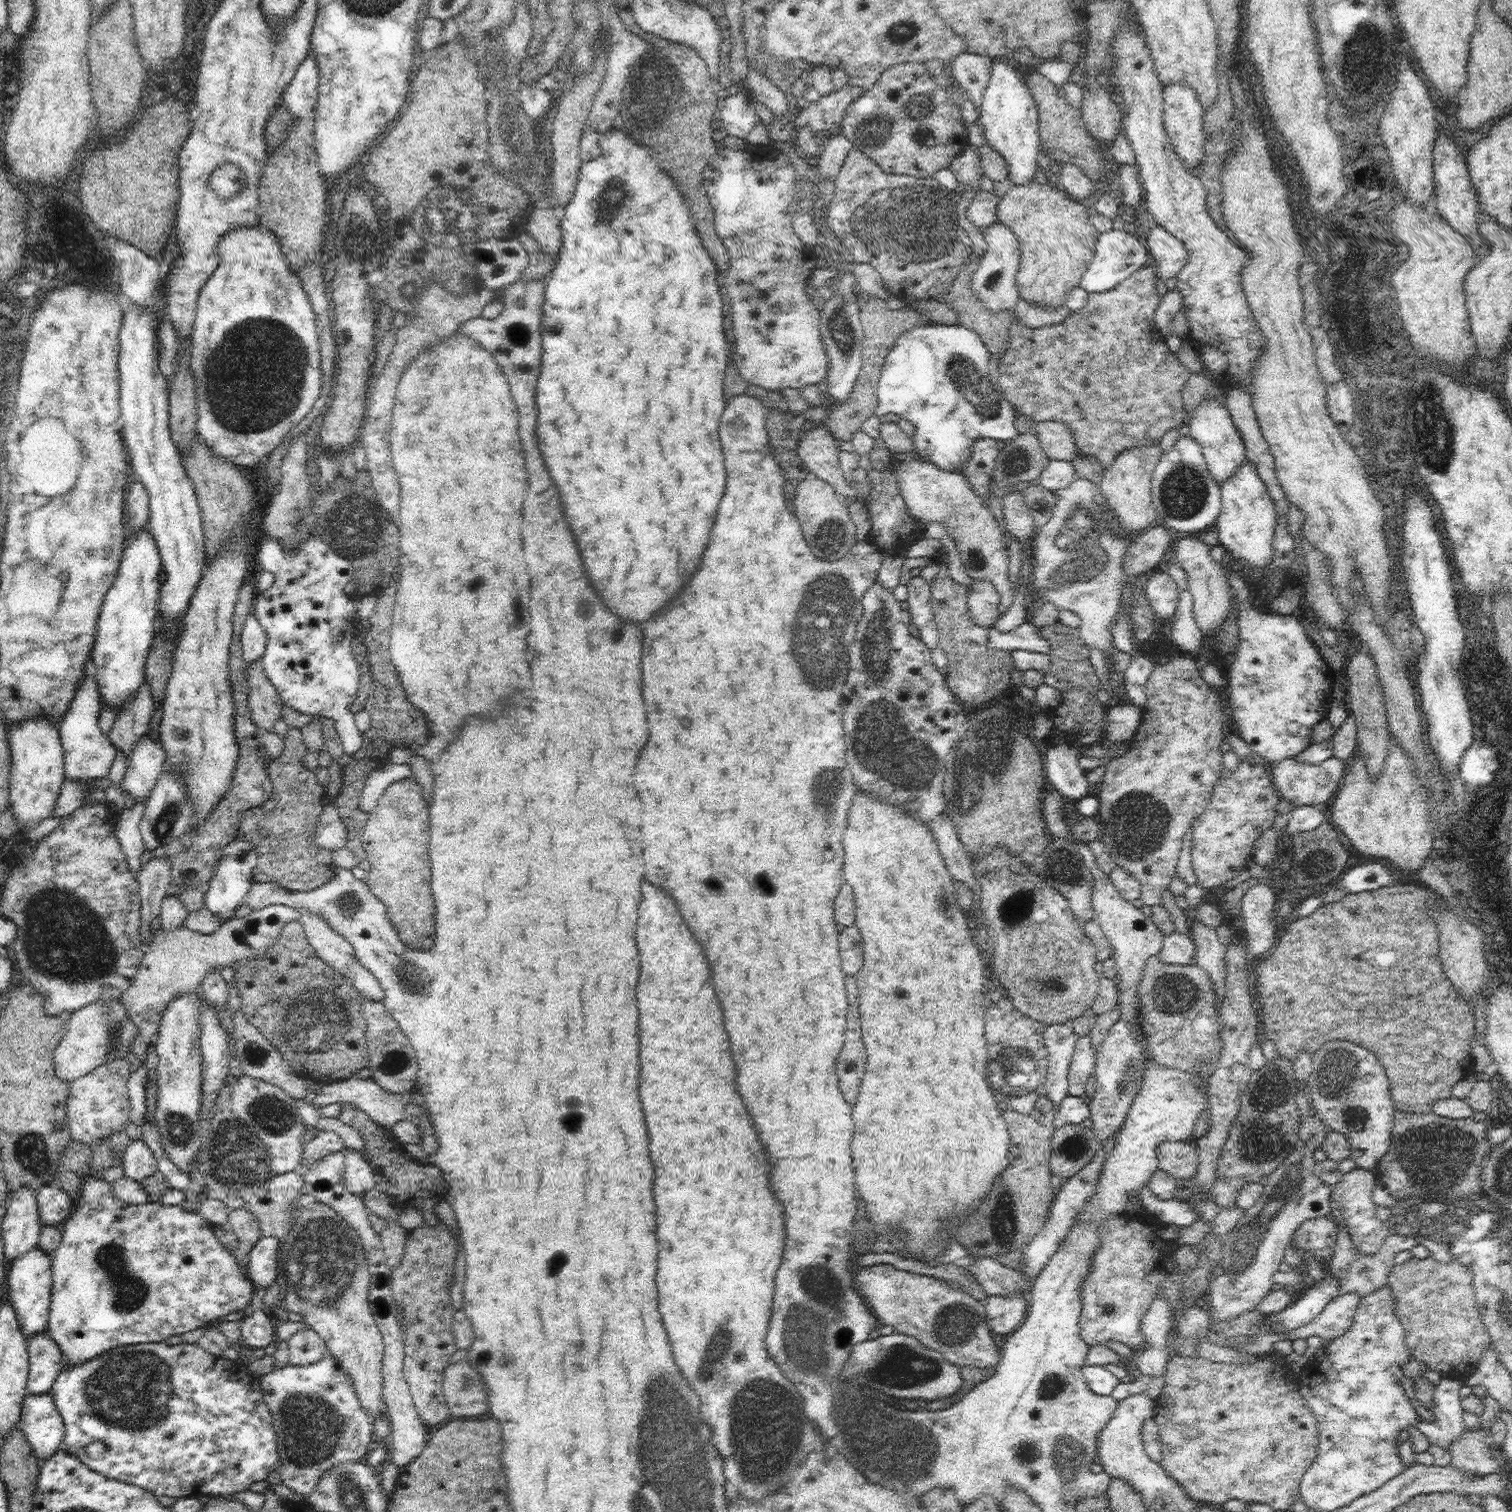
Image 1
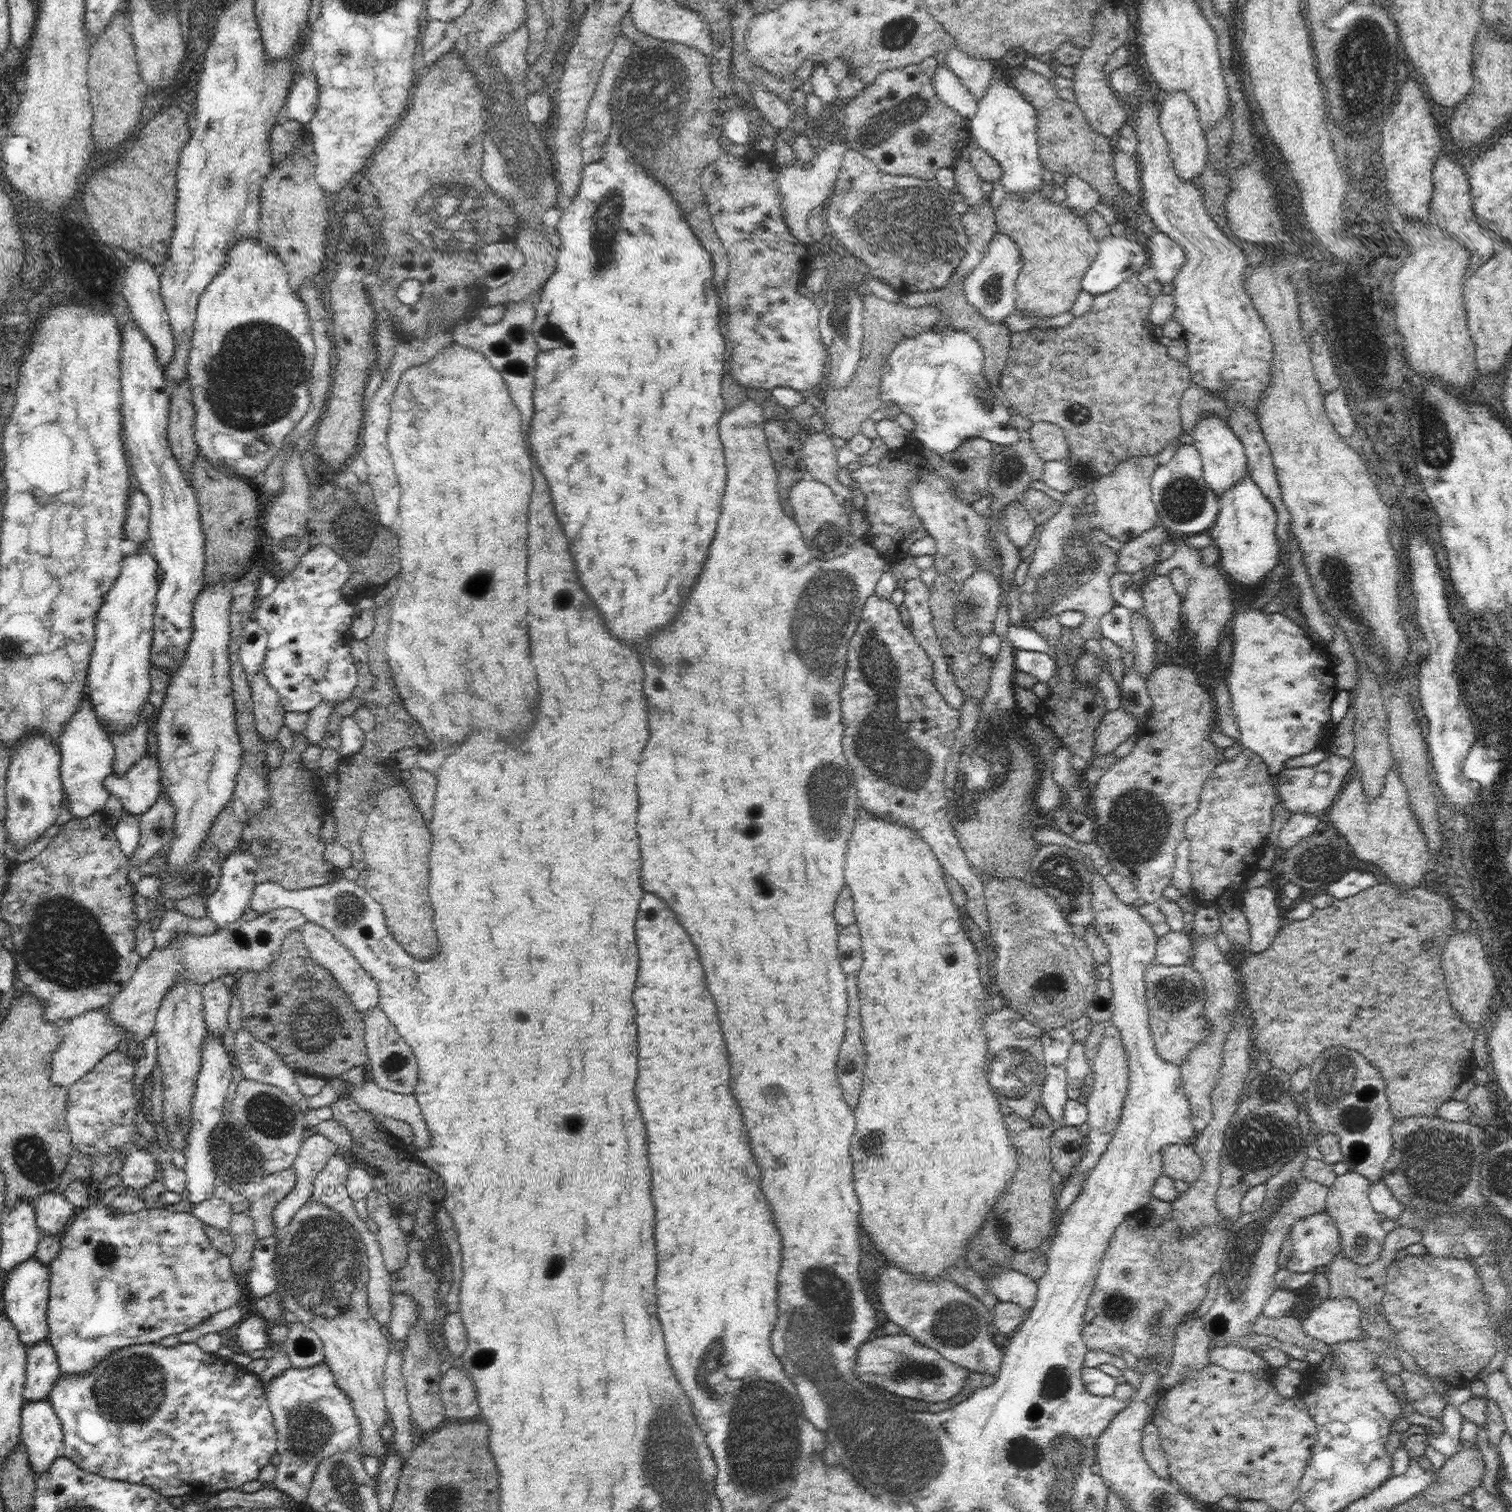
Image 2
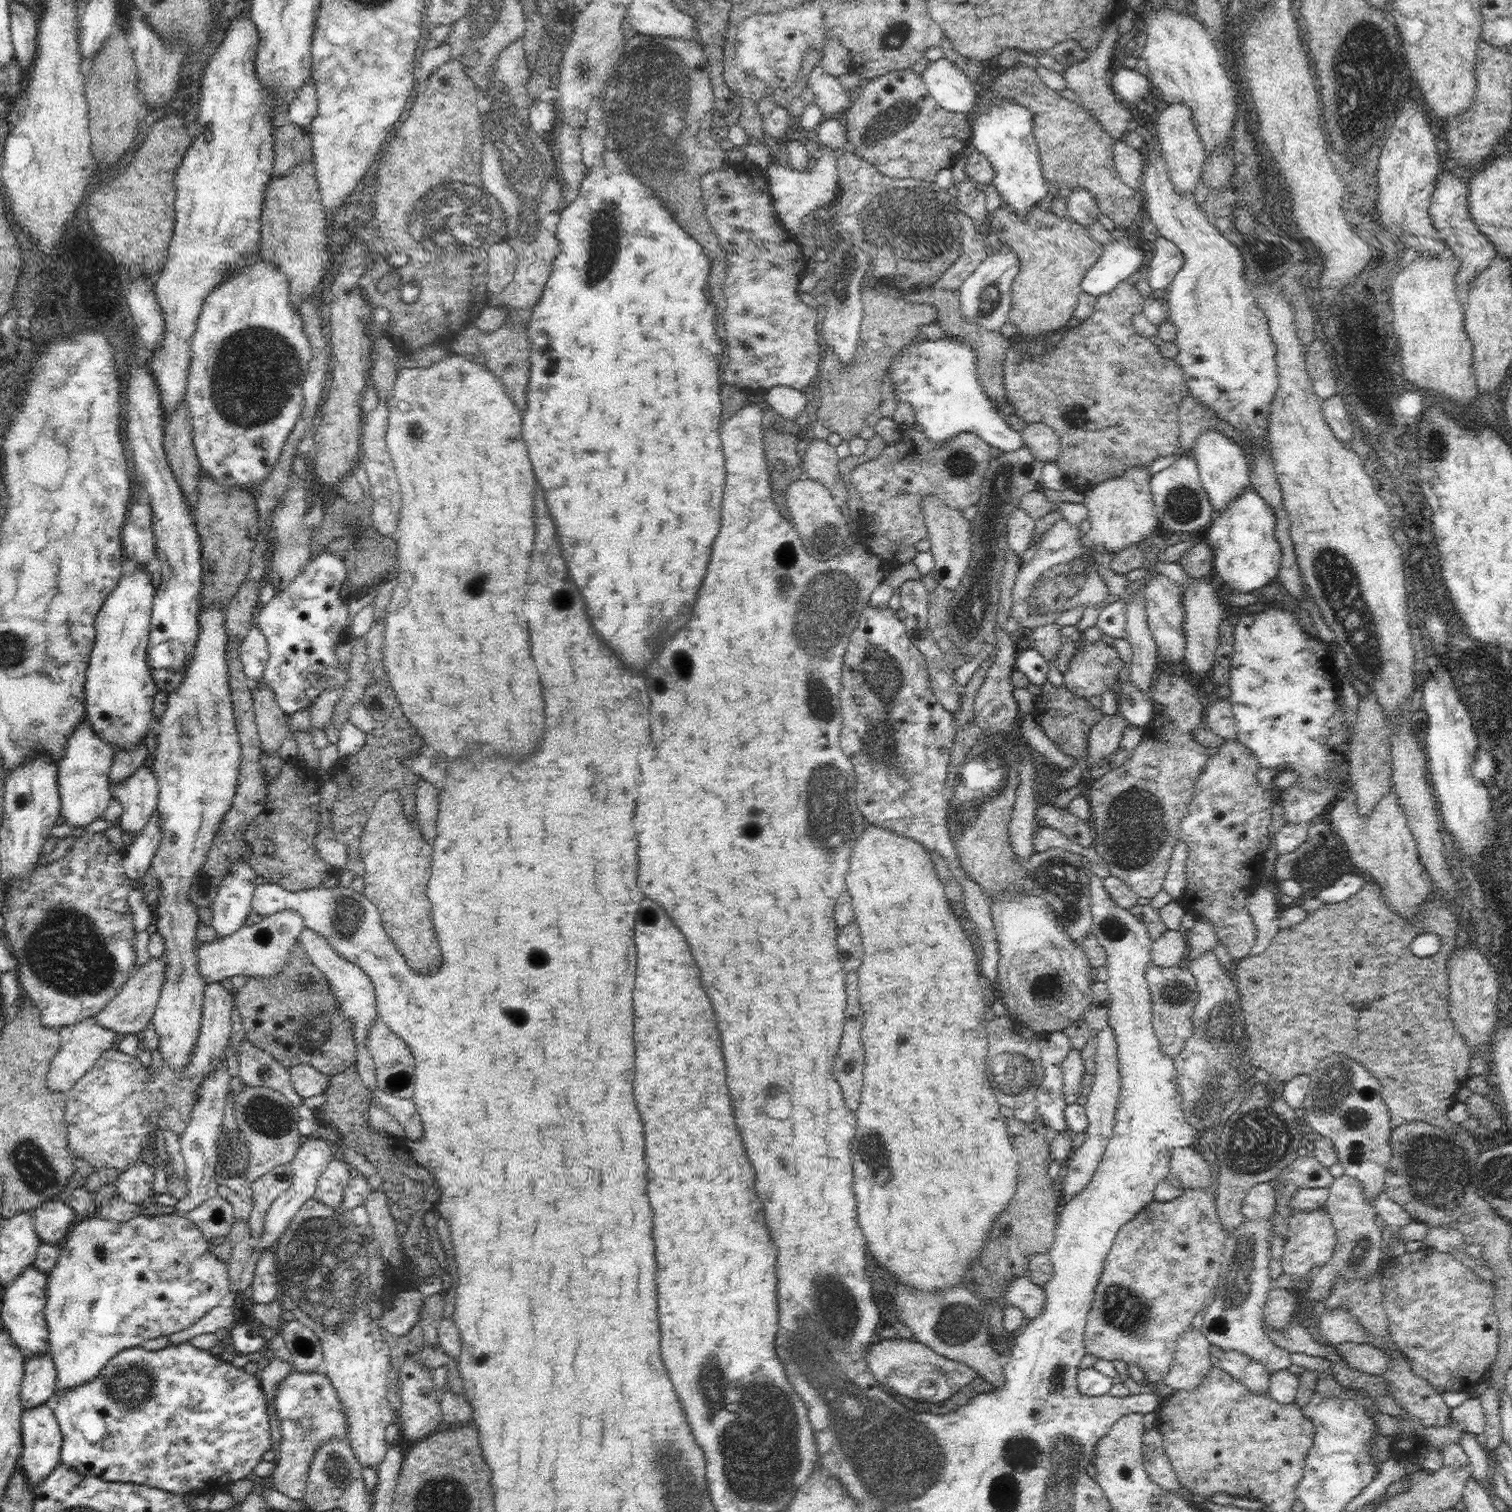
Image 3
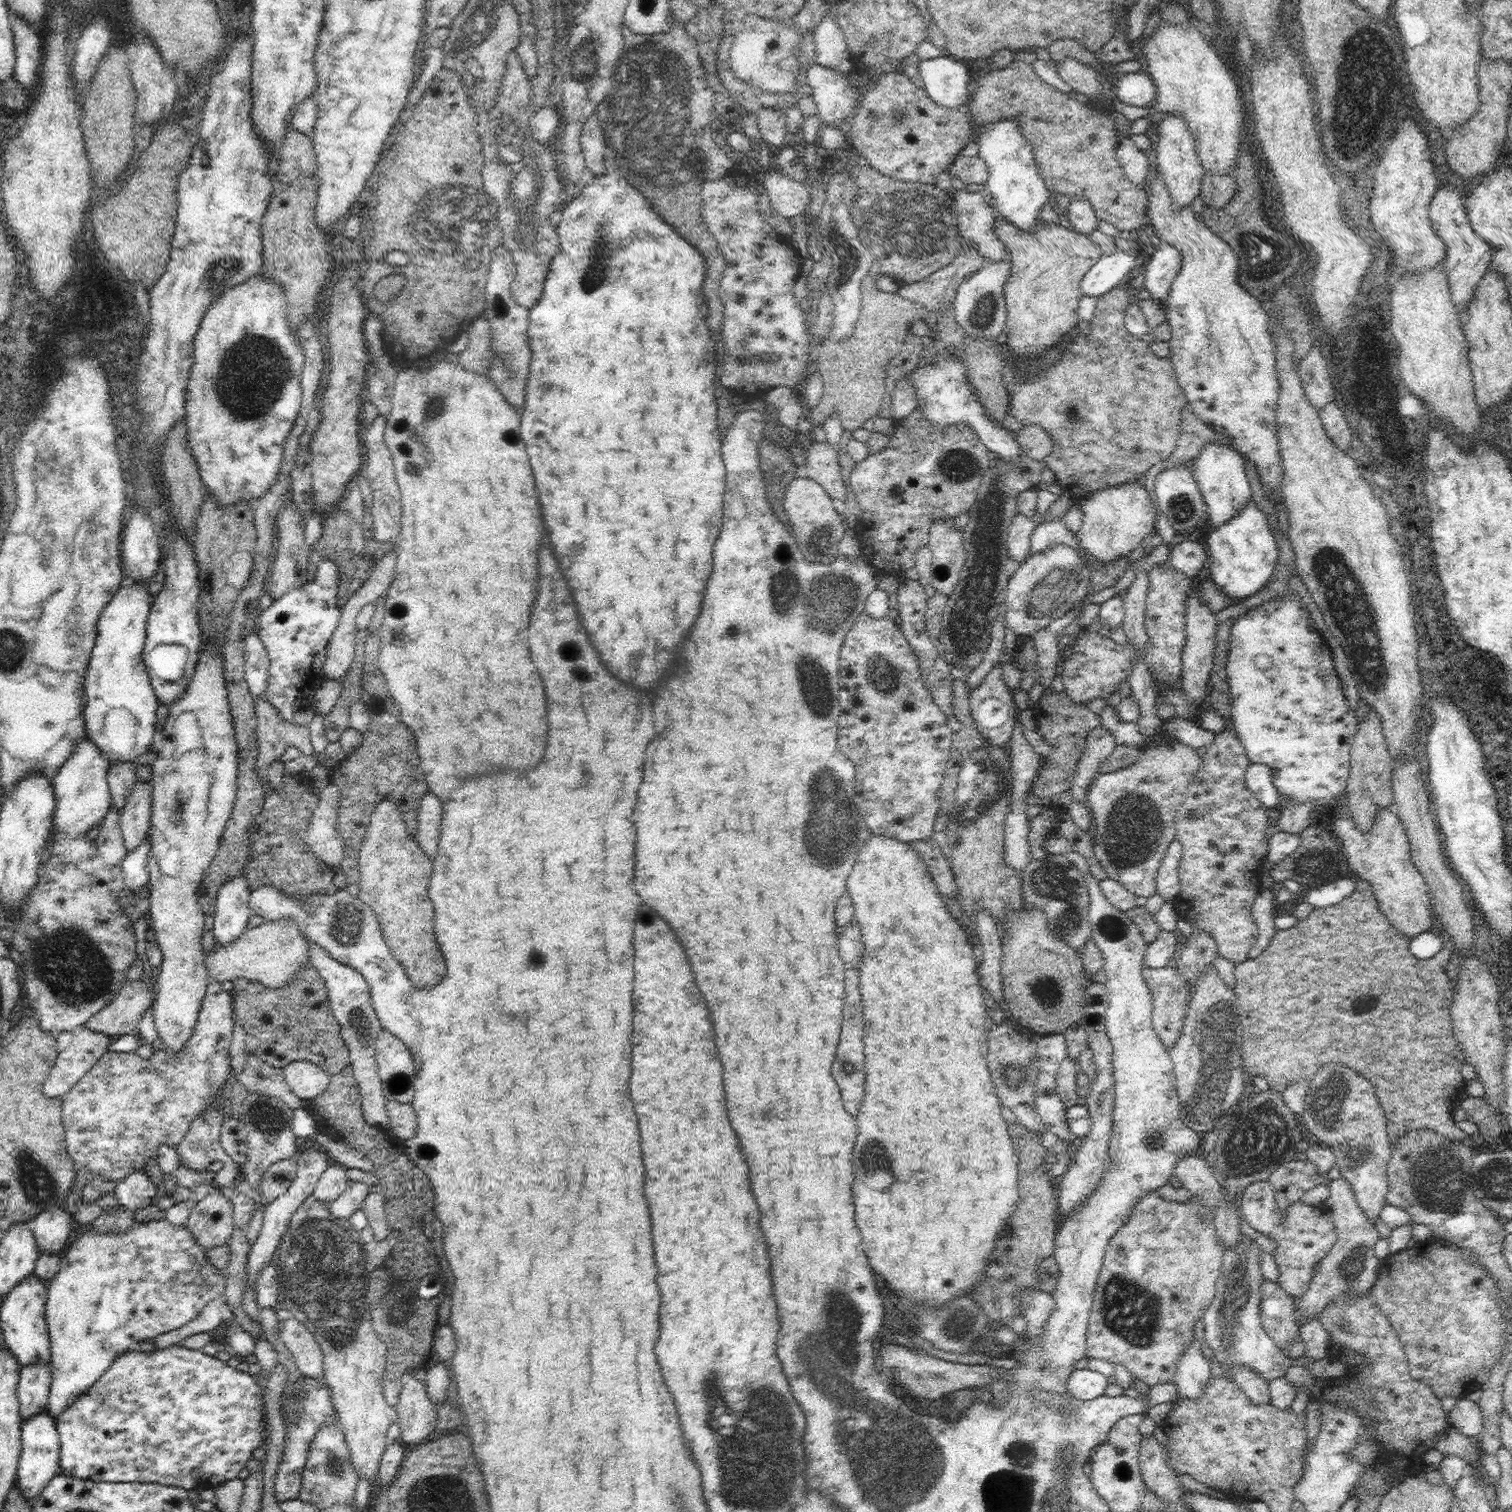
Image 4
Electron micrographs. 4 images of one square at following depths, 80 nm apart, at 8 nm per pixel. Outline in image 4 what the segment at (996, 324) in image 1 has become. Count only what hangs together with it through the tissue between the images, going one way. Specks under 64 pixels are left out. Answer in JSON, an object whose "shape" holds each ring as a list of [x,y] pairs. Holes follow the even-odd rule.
{"shape":[[[1118,287],[1098,297],[1090,321],[1090,335],[1081,332],[1072,339],[1052,369],[1040,375],[1027,374],[1026,377],[1018,373],[1022,366],[1016,361],[1004,361],[1000,352],[1002,344],[998,344],[996,338],[978,340],[965,334],[956,322],[953,302],[941,310],[937,324],[940,345],[945,352],[963,358],[967,381],[986,414],[1000,425],[1010,413],[1025,426],[1040,425],[1044,428],[1053,444],[1044,460],[1045,467],[1054,471],[1057,484],[1076,500],[1107,487],[1144,480],[1144,475],[1154,464],[1166,461],[1173,453],[1180,436],[1181,414],[1187,400],[1169,359],[1154,355],[1147,341],[1140,340],[1124,327],[1126,309],[1136,302],[1138,300],[1130,297],[1126,289]]]}

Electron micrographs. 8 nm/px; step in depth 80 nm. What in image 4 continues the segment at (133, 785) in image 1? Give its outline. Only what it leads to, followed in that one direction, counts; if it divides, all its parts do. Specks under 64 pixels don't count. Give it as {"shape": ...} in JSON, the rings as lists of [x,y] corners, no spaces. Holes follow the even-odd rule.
{"shape":[[[137,778],[136,786],[133,786],[119,814],[122,838],[128,852],[136,850],[149,833],[152,795],[151,783]]]}

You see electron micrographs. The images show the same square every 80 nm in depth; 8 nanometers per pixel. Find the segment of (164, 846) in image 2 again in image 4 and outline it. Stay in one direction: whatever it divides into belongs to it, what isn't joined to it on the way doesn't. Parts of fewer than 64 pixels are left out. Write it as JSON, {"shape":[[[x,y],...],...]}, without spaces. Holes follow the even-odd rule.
{"shape":[[[146,837],[136,850],[130,851],[120,864],[121,871],[124,875],[125,888],[129,888],[133,894],[140,892],[147,884],[149,884],[148,857],[150,854],[150,841]]]}

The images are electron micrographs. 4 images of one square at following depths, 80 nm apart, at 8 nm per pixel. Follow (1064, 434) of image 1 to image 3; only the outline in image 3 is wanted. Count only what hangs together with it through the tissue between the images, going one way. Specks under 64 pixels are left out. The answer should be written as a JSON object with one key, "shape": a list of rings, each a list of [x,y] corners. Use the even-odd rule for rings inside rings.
{"shape":[[[1042,423],[1027,424],[1021,431],[1023,444],[1030,449],[1031,455],[1041,461],[1054,461],[1060,454],[1061,444],[1060,436],[1054,432],[1049,426]]]}

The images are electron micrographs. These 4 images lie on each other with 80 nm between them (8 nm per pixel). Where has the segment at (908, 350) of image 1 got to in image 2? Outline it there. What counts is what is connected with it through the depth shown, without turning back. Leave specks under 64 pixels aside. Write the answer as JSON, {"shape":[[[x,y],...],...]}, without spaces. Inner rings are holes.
{"shape":[[[945,325],[943,331],[924,331],[922,334],[903,338],[893,348],[882,367],[880,408],[870,416],[874,422],[884,419],[884,409],[897,404],[900,410],[914,419],[915,425],[910,432],[910,441],[923,445],[935,453],[946,454],[959,449],[969,438],[982,437],[993,444],[1010,446],[1016,444],[1024,435],[1011,425],[1012,408],[1007,408],[995,396],[988,379],[982,374],[983,352],[980,343],[970,334]]]}

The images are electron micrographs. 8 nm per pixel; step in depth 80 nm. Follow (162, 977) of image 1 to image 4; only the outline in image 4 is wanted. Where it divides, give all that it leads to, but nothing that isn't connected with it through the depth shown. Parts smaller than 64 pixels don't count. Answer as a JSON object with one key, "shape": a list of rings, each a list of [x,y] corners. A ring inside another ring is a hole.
{"shape":[[[293,918],[287,920],[268,920],[264,919],[264,923],[258,927],[245,929],[240,938],[237,938],[232,945],[226,947],[216,946],[214,951],[206,953],[206,972],[208,972],[208,979],[215,979],[223,983],[225,981],[234,981],[236,979],[249,979],[252,981],[259,981],[268,989],[280,989],[290,985],[296,977],[296,973],[300,971],[300,967],[304,963],[308,963],[308,942],[297,927],[297,922]],[[141,978],[126,982],[115,999],[84,1026],[111,1038],[136,1032],[138,1022],[142,1020],[146,1010],[152,1007],[156,989],[156,982],[151,985],[148,980]]]}

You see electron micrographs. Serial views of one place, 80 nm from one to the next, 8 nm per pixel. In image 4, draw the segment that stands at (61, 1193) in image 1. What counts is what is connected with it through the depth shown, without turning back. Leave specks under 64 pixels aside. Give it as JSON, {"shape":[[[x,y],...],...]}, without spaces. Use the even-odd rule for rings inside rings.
{"shape":[[[52,1204],[27,1223],[39,1252],[62,1253],[73,1237],[71,1218],[71,1213],[64,1209],[64,1205]]]}

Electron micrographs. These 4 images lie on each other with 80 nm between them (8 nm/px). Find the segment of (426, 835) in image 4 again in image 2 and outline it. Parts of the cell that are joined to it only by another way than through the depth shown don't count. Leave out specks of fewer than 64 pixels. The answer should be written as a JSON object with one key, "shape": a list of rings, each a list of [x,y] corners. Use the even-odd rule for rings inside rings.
{"shape":[[[414,768],[407,774],[407,786],[411,795],[417,802],[419,811],[424,817],[424,822],[430,826],[432,808],[434,808],[434,792],[436,792],[436,778],[428,771]]]}

